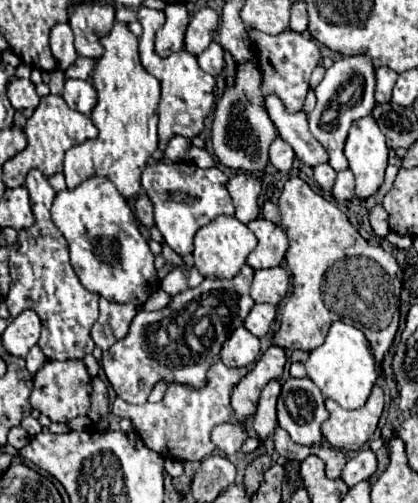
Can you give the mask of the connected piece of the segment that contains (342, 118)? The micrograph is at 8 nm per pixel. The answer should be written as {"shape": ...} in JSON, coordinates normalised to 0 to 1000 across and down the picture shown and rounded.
{"shape":[[[866,105],[866,109],[842,109],[842,113],[813,113],[809,121],[799,121],[799,129],[780,137],[775,157],[756,173],[761,201],[756,201],[751,221],[737,229],[737,245],[742,245],[746,268],[785,296],[789,304],[785,324],[804,340],[823,340],[833,332],[833,320],[823,312],[823,280],[828,280],[837,249],[852,237],[876,233],[900,209],[895,161],[900,161],[900,133],[890,129],[890,117],[871,113]]]}

